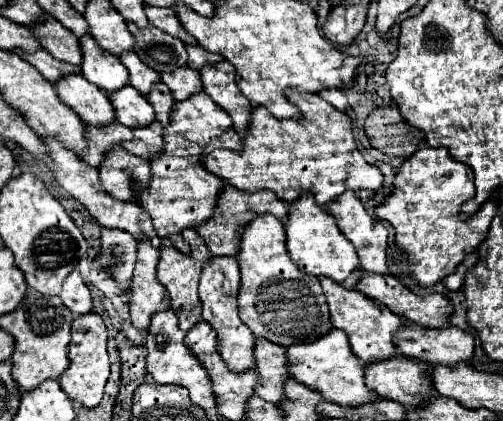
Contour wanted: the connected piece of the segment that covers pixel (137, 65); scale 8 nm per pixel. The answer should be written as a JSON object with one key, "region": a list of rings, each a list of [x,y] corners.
{"region":[[[126,52],[120,56],[122,64],[128,68],[130,72],[130,84],[140,92],[140,94],[148,94],[148,90],[152,90],[152,86],[156,82],[160,82],[160,74],[154,72],[152,68],[148,68],[134,52]]]}

